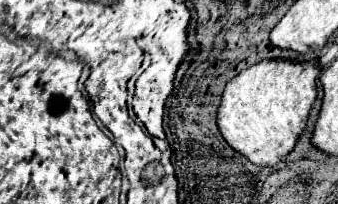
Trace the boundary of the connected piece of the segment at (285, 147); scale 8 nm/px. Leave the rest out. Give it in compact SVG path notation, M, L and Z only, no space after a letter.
M263 59L261 63L255 63L241 71L237 77L233 77L221 99L221 107L217 111L217 125L225 141L241 155L245 155L251 163L273 167L277 165L287 153L293 151L299 135L305 131L305 123L309 119L311 107L317 99L317 77L321 75L319 65L311 65L307 61L287 61L287 59Z

